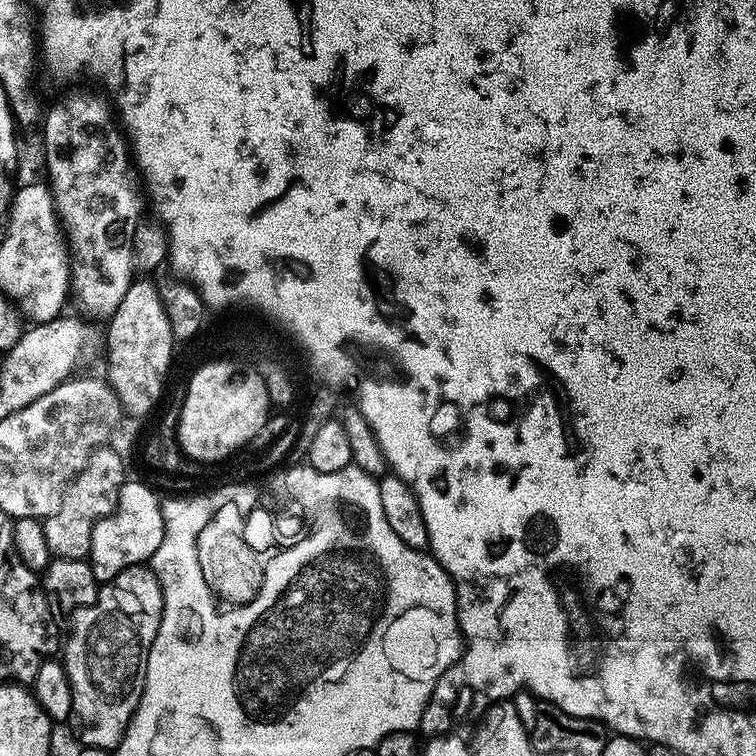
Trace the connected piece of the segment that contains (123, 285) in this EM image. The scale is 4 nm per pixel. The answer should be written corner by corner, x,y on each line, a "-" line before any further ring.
76,96
73,100
60,100
49,112
47,109
43,124
44,164
48,167
46,180
52,190
52,201
56,204
56,215
70,257
70,296
86,315
104,322
114,314
118,302
126,298
126,290
130,290
134,279
132,239
142,216
141,193
132,189
132,180
128,177
130,148
114,119
109,101
104,98
86,100

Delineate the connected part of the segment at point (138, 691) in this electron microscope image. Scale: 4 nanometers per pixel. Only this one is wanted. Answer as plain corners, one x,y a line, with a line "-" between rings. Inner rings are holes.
147,563
135,564
112,580
105,580
96,589
96,600
82,606
70,617
72,629
67,629
62,644
62,663
72,691
74,729
79,741
86,748
115,749
132,720
134,710
144,693
146,662
150,646
162,622
162,586

